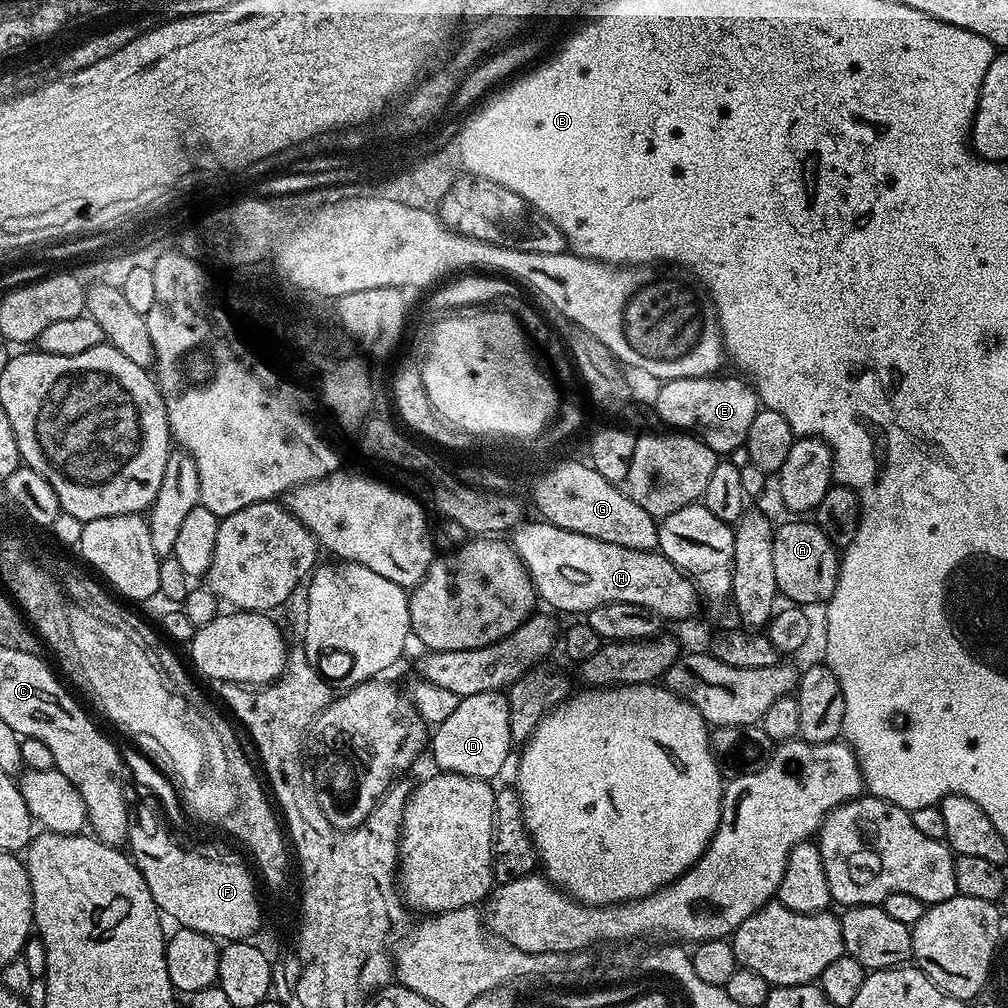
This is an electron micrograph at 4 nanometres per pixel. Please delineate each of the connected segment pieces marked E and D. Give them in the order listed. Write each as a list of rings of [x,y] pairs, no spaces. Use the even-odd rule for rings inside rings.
[[[724,375],[663,381],[656,392],[656,412],[664,423],[661,425],[695,436],[717,454],[729,454],[732,450],[744,446],[750,434],[750,426],[762,407],[760,397],[747,379],[739,375]]]
[[[482,691],[461,697],[454,713],[435,727],[430,752],[439,771],[491,781],[505,766],[514,741],[510,734],[509,700],[503,691]]]

